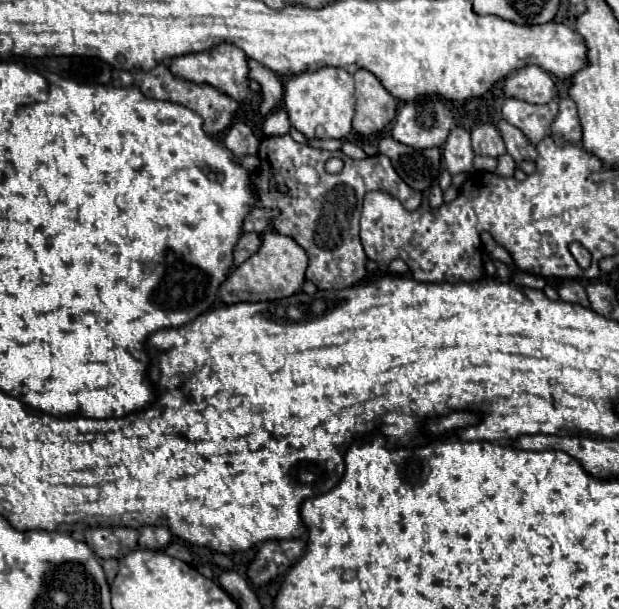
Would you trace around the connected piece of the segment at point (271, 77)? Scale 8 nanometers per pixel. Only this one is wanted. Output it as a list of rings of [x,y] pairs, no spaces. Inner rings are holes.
[[[250,60],[250,78],[256,80],[262,86],[262,108],[260,108],[261,115],[265,118],[274,106],[278,104],[278,100],[282,98],[282,82],[278,78],[278,74],[274,74],[272,70],[264,68],[262,64]]]

